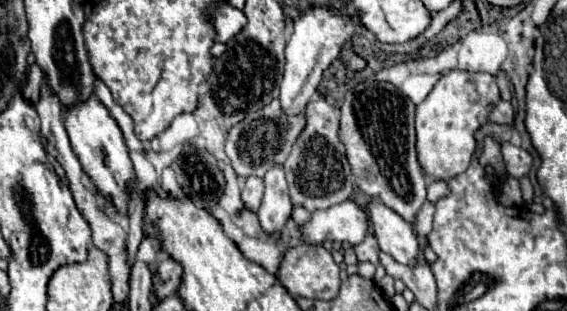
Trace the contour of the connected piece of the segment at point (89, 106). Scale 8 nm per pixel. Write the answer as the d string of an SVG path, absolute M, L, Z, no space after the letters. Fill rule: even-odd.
M90 97L90 101L64 111L64 125L66 125L68 137L70 137L72 149L74 149L76 157L80 159L82 169L84 169L86 177L90 179L90 183L94 185L94 189L102 197L112 201L118 215L126 217L136 175L134 175L134 167L128 157L128 147L124 143L118 123L108 115L106 107L96 97Z

